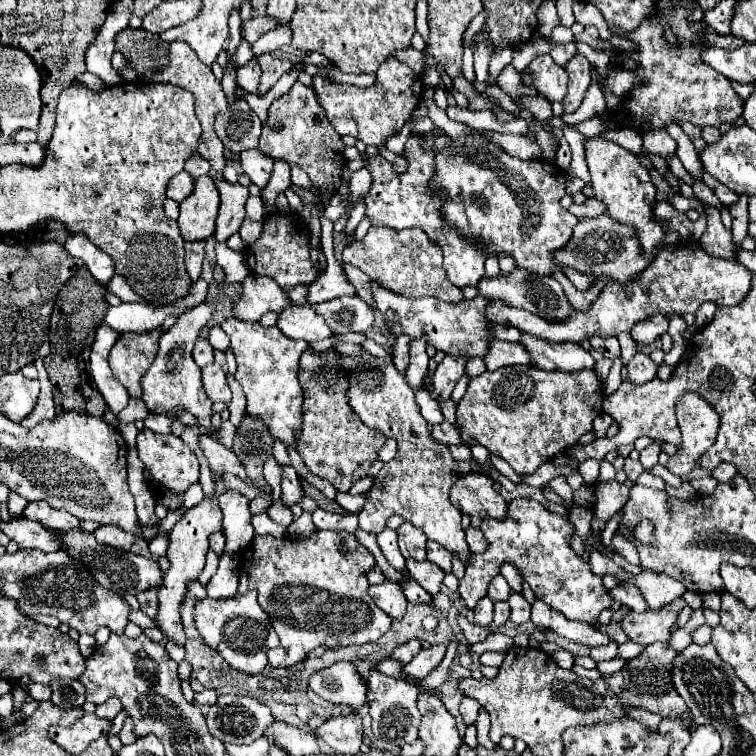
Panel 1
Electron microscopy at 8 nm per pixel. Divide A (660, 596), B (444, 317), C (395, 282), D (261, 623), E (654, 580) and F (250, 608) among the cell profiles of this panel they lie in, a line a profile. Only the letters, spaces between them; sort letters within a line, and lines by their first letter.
A E
B
C
D F

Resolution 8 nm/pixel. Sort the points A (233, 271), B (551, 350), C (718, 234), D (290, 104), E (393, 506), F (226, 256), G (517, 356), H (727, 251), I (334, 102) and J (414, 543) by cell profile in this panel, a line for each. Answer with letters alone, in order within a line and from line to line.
A F
B
C H
D
E
G
I
J

